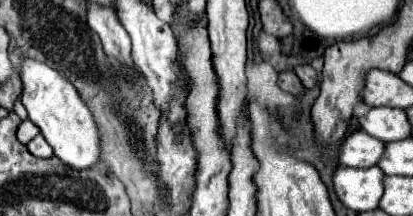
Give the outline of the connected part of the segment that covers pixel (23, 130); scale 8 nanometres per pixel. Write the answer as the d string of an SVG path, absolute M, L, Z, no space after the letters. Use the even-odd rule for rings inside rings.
M24 120L20 126L18 126L18 140L22 144L28 144L40 130L30 122L30 120Z

